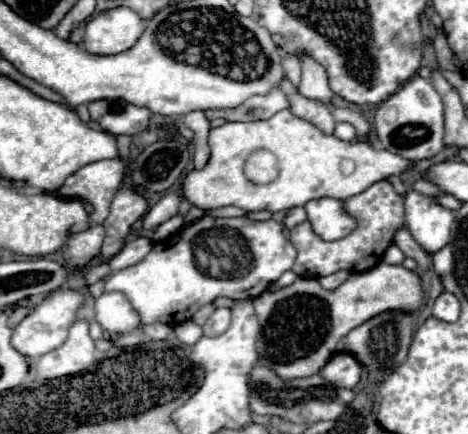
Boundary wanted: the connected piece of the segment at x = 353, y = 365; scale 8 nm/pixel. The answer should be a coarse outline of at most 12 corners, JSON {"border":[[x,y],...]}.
{"border":[[338,352],[318,374],[338,388],[358,386],[364,366]]}

